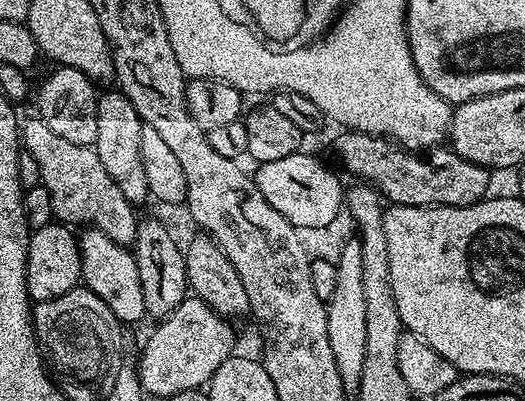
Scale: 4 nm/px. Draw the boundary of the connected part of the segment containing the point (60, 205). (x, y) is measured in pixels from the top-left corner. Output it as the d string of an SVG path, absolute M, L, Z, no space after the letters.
M34 116L30 123L23 125L20 130L20 142L24 147L25 153L32 156L32 160L38 162L40 176L42 177L41 186L48 188L48 196L52 196L52 208L57 221L63 224L75 224L79 222L79 227L93 228L99 230L113 240L116 244L127 248L133 247L134 240L138 236L139 215L134 215L135 207L120 193L120 188L116 188L116 180L104 172L104 164L100 164L100 156L93 146L81 146L72 144L64 140L64 136L56 136L48 124L44 124L41 117Z

